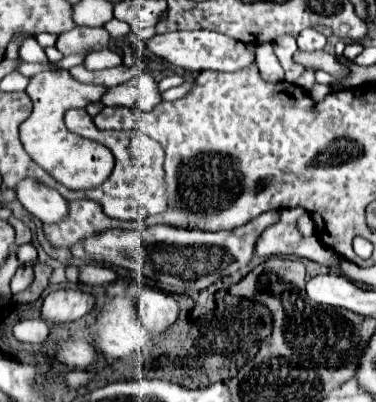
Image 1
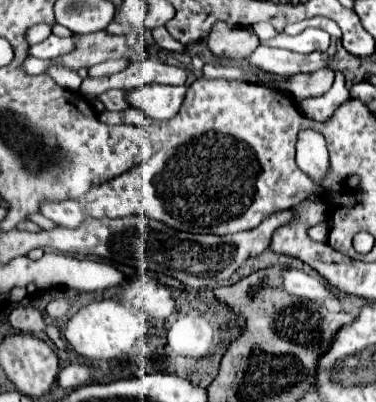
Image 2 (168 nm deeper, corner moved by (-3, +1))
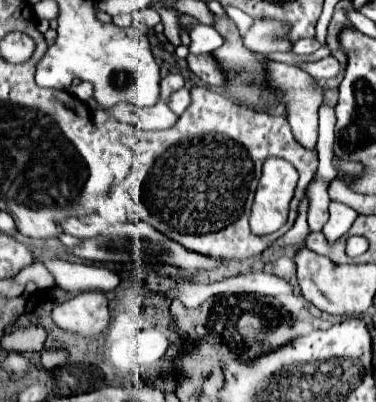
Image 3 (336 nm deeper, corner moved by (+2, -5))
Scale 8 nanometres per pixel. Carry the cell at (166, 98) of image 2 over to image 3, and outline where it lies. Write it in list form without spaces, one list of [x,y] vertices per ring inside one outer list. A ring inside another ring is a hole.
[[[182,87],[182,89],[178,89],[178,91],[174,91],[174,93],[170,95],[168,107],[170,107],[176,115],[182,115],[188,105],[190,105],[190,91],[188,91],[186,87]]]

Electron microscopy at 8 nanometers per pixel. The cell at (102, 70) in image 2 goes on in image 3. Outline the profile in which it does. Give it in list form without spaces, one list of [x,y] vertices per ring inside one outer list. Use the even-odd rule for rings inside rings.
[[[82,81],[80,85],[72,85],[68,91],[70,91],[72,95],[76,95],[80,101],[86,101],[86,99],[90,99],[90,97],[92,97],[92,93],[94,93],[94,87],[92,87],[92,83],[86,83],[86,81]]]

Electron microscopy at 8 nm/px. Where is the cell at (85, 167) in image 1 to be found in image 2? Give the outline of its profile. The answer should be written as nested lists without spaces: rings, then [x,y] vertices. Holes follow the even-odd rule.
[[[109,89],[109,91],[105,91],[103,95],[99,95],[99,99],[107,105],[109,111],[123,111],[123,109],[131,107],[131,105],[127,103],[125,95],[127,95],[127,91],[123,91],[123,89]]]

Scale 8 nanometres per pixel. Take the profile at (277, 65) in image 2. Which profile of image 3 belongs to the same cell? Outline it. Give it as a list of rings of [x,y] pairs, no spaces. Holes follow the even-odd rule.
[[[324,57],[320,61],[312,61],[312,63],[302,63],[300,65],[302,71],[306,71],[308,75],[312,75],[314,79],[330,79],[330,77],[336,77],[338,71],[340,71],[340,63],[332,57]]]

